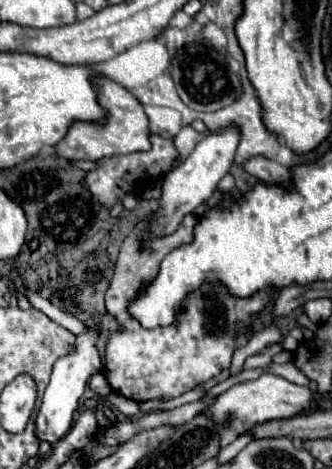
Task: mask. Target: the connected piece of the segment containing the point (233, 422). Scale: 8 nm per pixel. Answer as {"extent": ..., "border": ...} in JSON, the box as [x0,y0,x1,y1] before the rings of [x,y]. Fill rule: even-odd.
{"extent":[208,372,312,448],"border":[[[266,372],[256,380],[240,382],[228,388],[226,392],[222,392],[220,396],[216,396],[214,402],[208,406],[208,414],[214,424],[214,432],[220,438],[220,448],[224,448],[258,424],[264,424],[268,420],[284,420],[284,418],[296,416],[298,412],[310,406],[310,400],[312,400],[310,388],[292,384],[282,376]]]}

